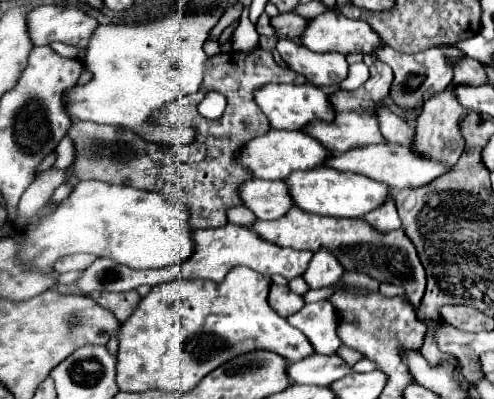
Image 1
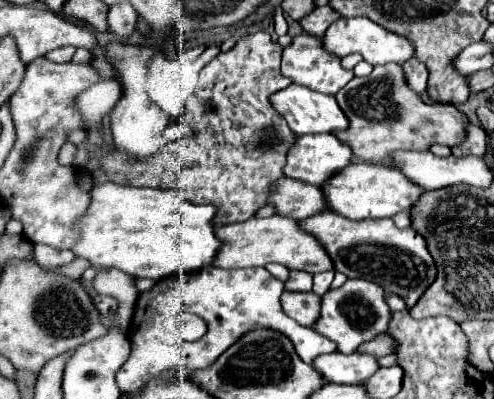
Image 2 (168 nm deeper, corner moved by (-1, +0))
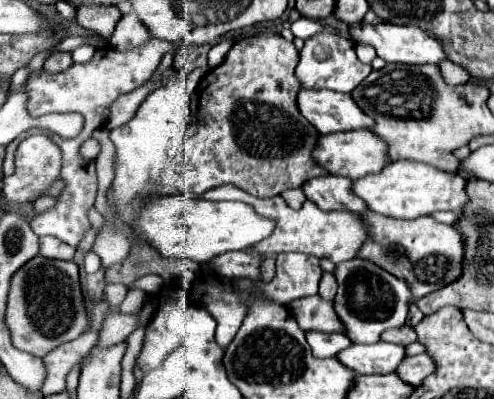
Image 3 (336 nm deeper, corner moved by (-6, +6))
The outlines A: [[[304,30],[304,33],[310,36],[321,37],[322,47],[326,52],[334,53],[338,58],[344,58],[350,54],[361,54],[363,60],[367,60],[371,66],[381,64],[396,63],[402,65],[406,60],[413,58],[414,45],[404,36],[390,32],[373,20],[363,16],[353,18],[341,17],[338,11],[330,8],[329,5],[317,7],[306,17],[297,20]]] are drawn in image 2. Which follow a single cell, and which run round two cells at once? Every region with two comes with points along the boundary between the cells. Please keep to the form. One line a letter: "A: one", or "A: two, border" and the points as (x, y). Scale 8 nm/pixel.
A: two, border (341, 17), (338, 17), (323, 32), (322, 36)

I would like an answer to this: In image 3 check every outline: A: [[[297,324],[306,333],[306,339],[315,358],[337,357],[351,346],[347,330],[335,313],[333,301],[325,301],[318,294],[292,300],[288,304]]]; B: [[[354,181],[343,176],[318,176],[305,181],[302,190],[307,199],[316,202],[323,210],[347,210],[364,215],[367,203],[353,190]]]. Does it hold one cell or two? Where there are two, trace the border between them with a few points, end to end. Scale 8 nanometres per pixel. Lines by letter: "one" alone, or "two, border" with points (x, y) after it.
A: two, border (305, 332), (313, 330), (346, 334)
B: one

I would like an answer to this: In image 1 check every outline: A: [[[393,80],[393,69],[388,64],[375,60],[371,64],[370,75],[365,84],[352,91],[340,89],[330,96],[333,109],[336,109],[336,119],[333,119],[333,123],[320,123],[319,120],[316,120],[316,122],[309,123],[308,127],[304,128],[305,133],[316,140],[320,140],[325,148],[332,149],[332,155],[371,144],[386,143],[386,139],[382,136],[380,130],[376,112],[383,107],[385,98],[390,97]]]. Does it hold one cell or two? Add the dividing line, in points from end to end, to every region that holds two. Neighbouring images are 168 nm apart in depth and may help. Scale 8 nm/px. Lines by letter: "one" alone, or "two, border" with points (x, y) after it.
A: one

